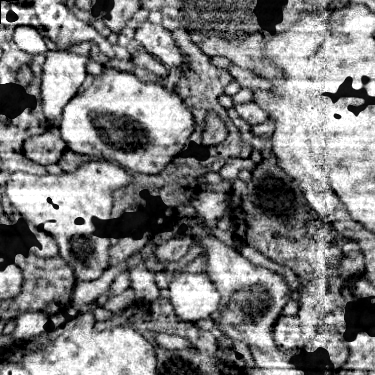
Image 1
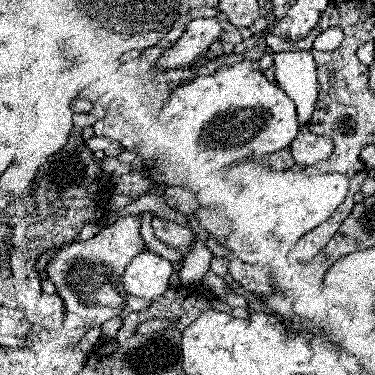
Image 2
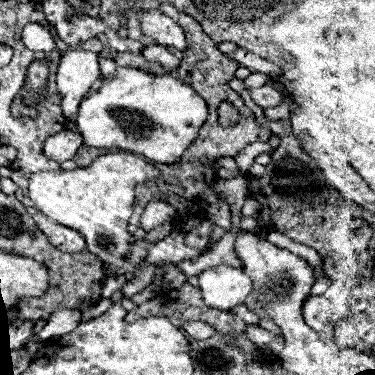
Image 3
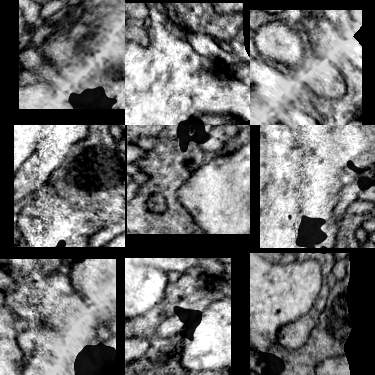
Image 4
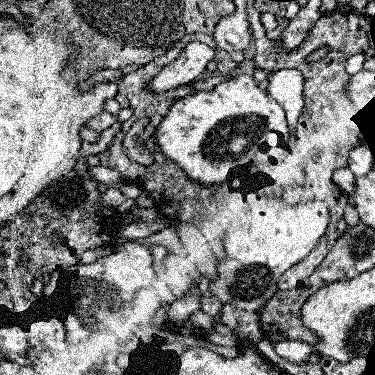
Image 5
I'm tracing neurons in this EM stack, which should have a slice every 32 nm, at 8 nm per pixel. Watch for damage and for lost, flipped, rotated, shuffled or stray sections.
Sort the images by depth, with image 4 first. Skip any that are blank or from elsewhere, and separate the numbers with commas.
4, 3, 1, 2, 5

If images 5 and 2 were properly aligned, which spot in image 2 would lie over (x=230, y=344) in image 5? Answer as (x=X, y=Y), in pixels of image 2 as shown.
(x=242, y=307)

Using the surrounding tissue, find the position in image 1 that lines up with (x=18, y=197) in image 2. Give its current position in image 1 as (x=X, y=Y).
(x=324, y=221)

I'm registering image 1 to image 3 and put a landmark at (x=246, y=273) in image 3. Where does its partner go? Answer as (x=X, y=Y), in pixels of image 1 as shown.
(x=218, y=288)

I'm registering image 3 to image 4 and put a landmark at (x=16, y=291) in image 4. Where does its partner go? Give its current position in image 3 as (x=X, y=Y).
(x=366, y=286)

